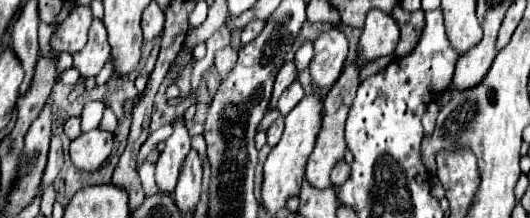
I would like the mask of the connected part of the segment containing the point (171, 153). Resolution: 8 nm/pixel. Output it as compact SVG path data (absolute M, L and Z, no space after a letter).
M175 118L173 126L175 126L175 132L165 142L165 150L159 156L157 172L155 172L159 192L165 192L165 194L173 194L173 188L177 186L177 176L181 174L181 164L185 162L185 156L191 150L191 138L185 128L185 120Z

